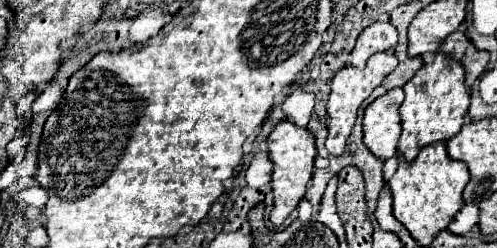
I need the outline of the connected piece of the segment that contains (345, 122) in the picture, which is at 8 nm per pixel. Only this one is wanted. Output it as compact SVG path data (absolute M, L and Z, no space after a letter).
M376 53L368 59L368 65L364 69L356 69L356 67L344 67L336 73L336 77L332 79L332 91L330 91L330 99L326 103L326 111L328 111L328 119L326 119L326 127L328 127L328 137L326 137L326 149L330 155L342 155L344 147L346 147L346 139L354 127L356 121L356 113L358 107L362 105L362 101L384 81L384 77L388 73L392 73L398 67L396 55L394 53Z

